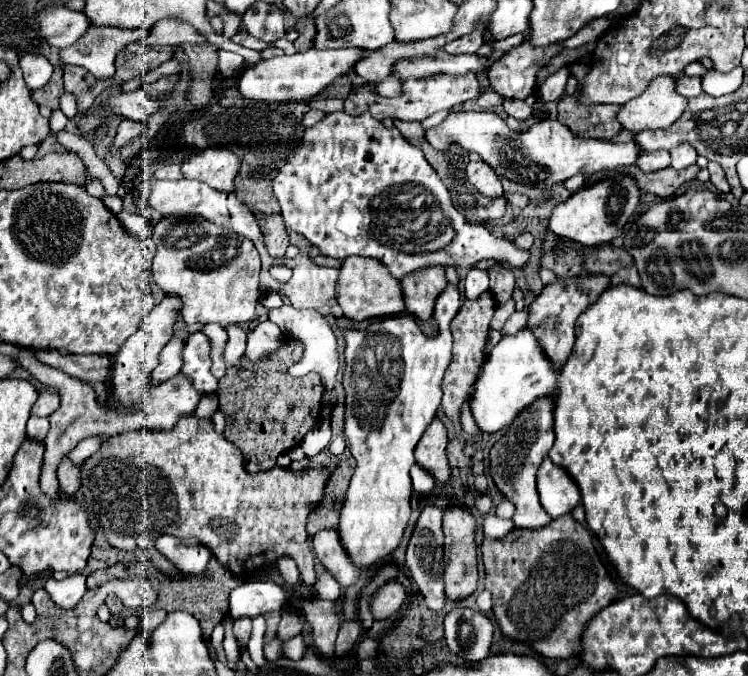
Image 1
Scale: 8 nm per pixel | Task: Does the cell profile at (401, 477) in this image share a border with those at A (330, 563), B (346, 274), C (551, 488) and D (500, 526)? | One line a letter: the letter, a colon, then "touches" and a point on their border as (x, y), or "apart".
A: touches (346, 549)
B: touches (390, 316)
C: apart
D: apart

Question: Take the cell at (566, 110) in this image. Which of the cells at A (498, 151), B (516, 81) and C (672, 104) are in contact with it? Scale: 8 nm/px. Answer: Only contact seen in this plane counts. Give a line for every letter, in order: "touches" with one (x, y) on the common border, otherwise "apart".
A: touches (578, 136)
B: apart
C: touches (617, 118)

